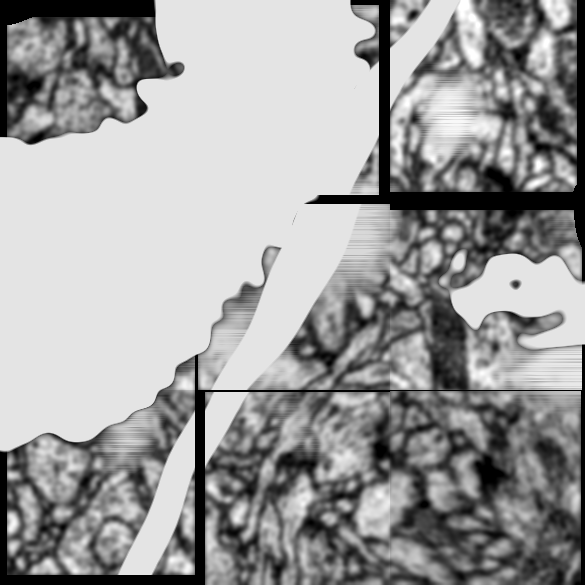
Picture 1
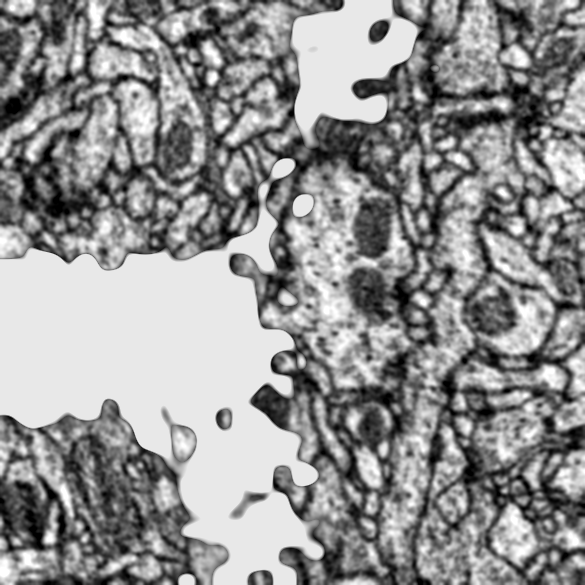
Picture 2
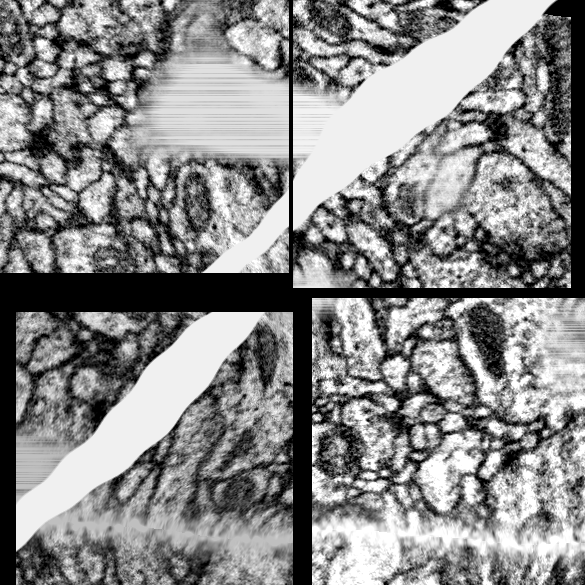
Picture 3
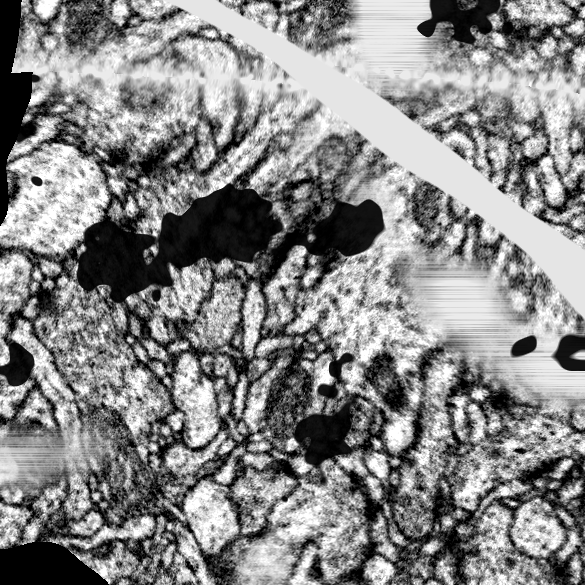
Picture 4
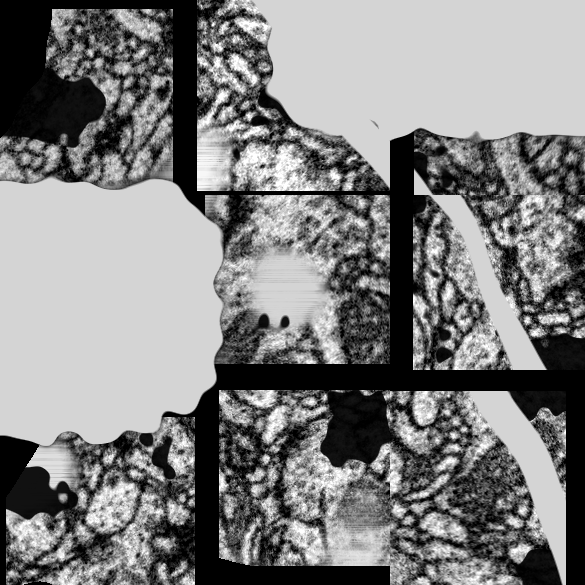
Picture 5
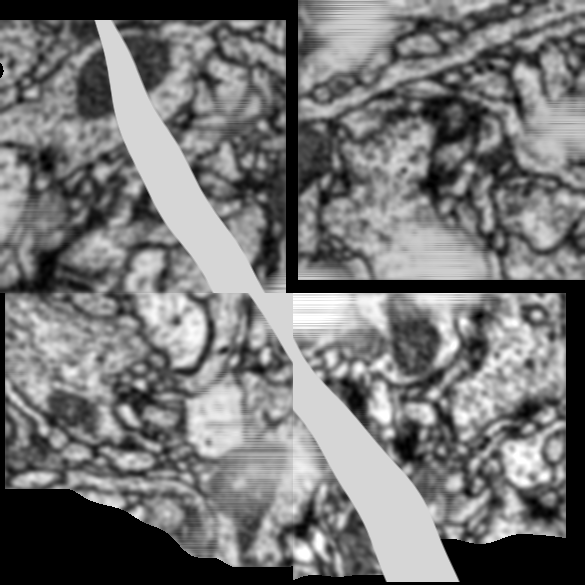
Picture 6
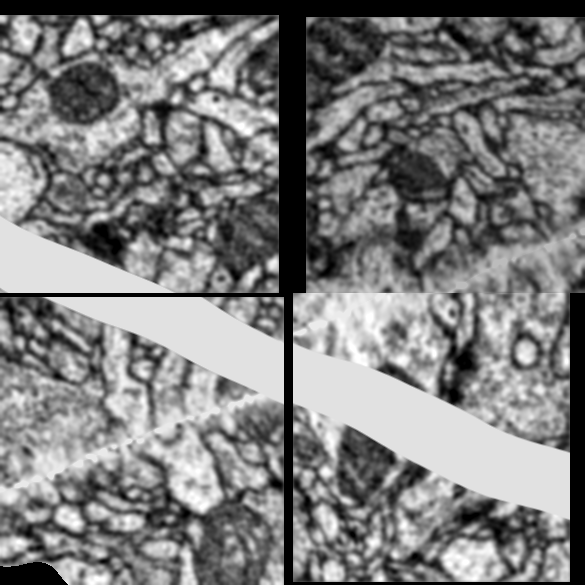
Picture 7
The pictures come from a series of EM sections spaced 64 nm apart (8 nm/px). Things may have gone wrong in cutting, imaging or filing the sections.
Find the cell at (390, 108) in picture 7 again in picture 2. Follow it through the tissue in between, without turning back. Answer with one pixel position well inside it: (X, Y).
(383, 154)

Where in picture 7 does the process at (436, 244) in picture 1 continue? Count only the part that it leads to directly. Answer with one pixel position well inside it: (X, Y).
(153, 121)

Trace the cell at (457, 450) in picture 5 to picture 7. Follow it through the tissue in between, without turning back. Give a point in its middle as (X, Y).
(196, 484)

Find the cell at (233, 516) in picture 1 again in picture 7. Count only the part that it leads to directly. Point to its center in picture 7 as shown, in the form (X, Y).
(329, 524)

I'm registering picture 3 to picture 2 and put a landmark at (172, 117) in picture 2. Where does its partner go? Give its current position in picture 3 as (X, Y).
(419, 177)

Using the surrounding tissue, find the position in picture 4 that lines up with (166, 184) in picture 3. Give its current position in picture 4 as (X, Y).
(489, 158)

